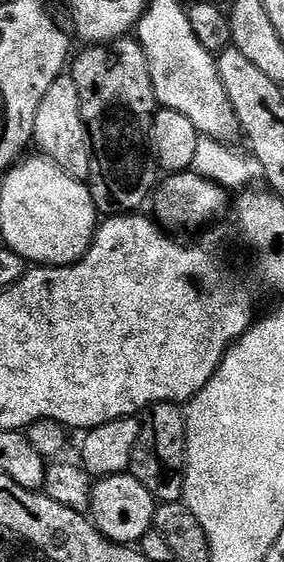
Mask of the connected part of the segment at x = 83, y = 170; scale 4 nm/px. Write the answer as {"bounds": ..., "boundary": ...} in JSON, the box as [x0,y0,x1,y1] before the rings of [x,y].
{"bounds":[32,74,92,181],"boundary":[[[71,74],[59,76],[46,90],[42,102],[38,102],[38,114],[34,114],[34,134],[32,135],[35,147],[48,159],[66,170],[75,180],[87,181],[92,169],[92,145],[88,138],[88,127],[82,118],[82,106],[78,98],[78,86],[74,86]]]}

